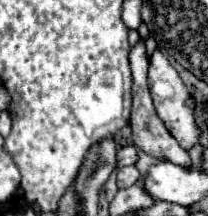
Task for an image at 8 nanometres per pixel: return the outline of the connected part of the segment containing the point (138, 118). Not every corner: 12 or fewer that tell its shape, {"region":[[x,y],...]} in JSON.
{"region":[[130,51],[132,141],[144,153],[190,167],[160,123],[146,83],[148,55]]}

